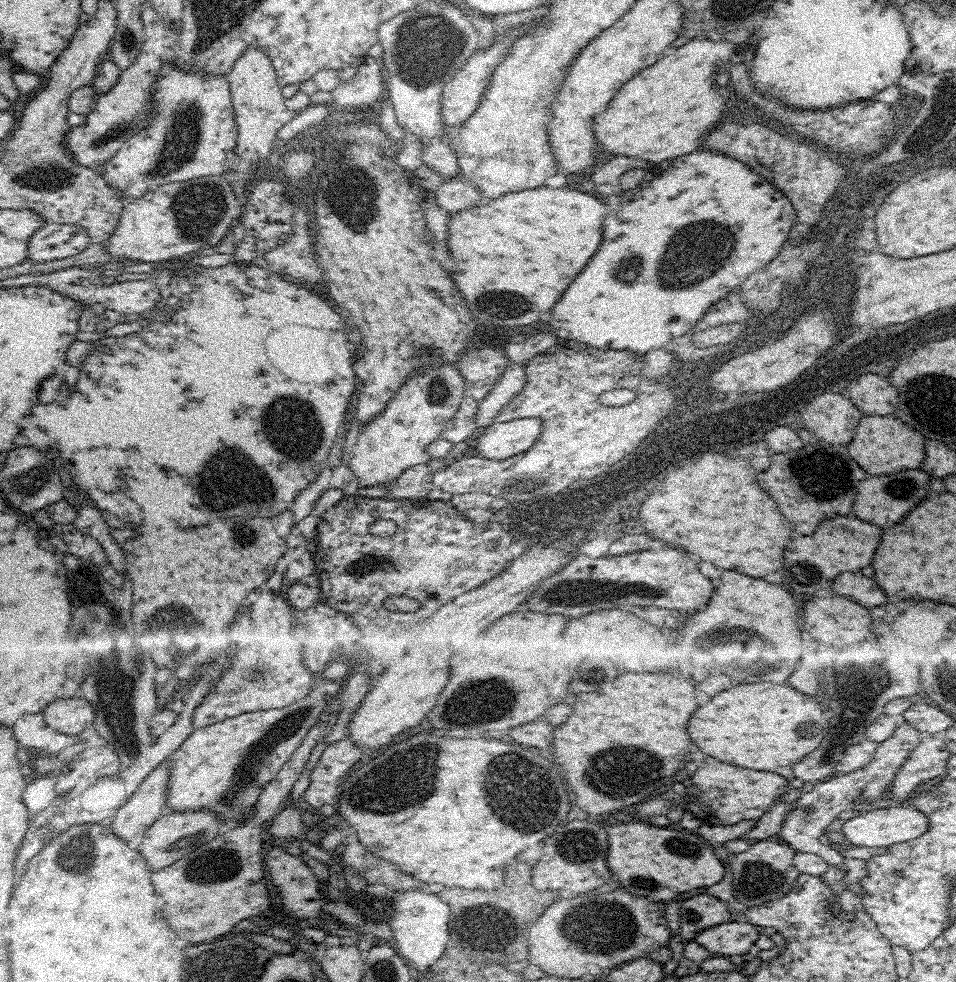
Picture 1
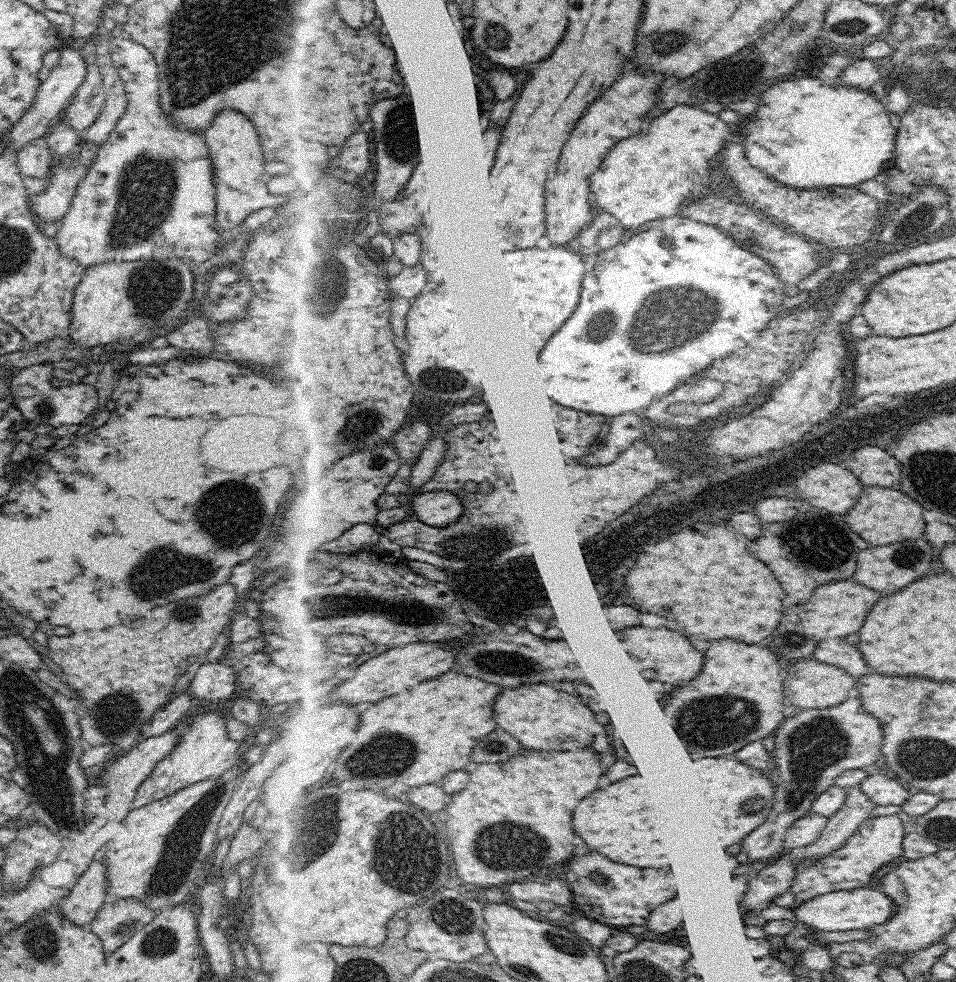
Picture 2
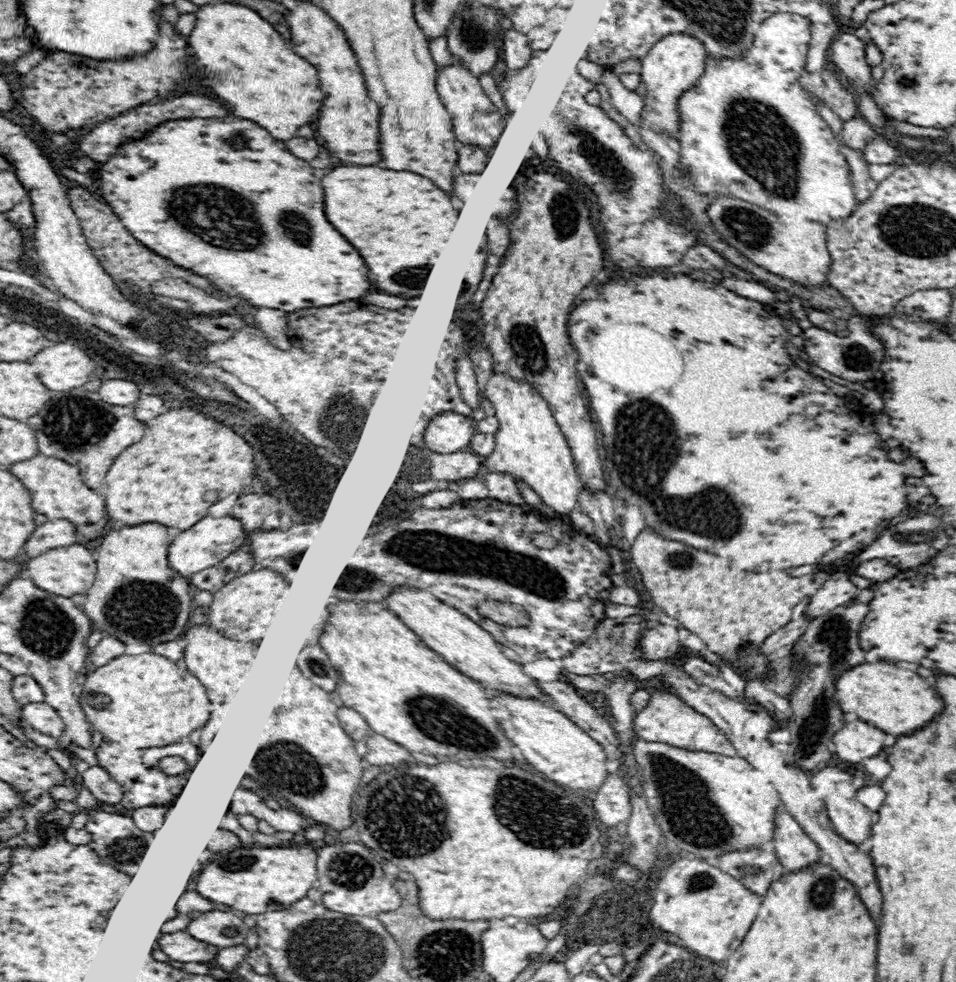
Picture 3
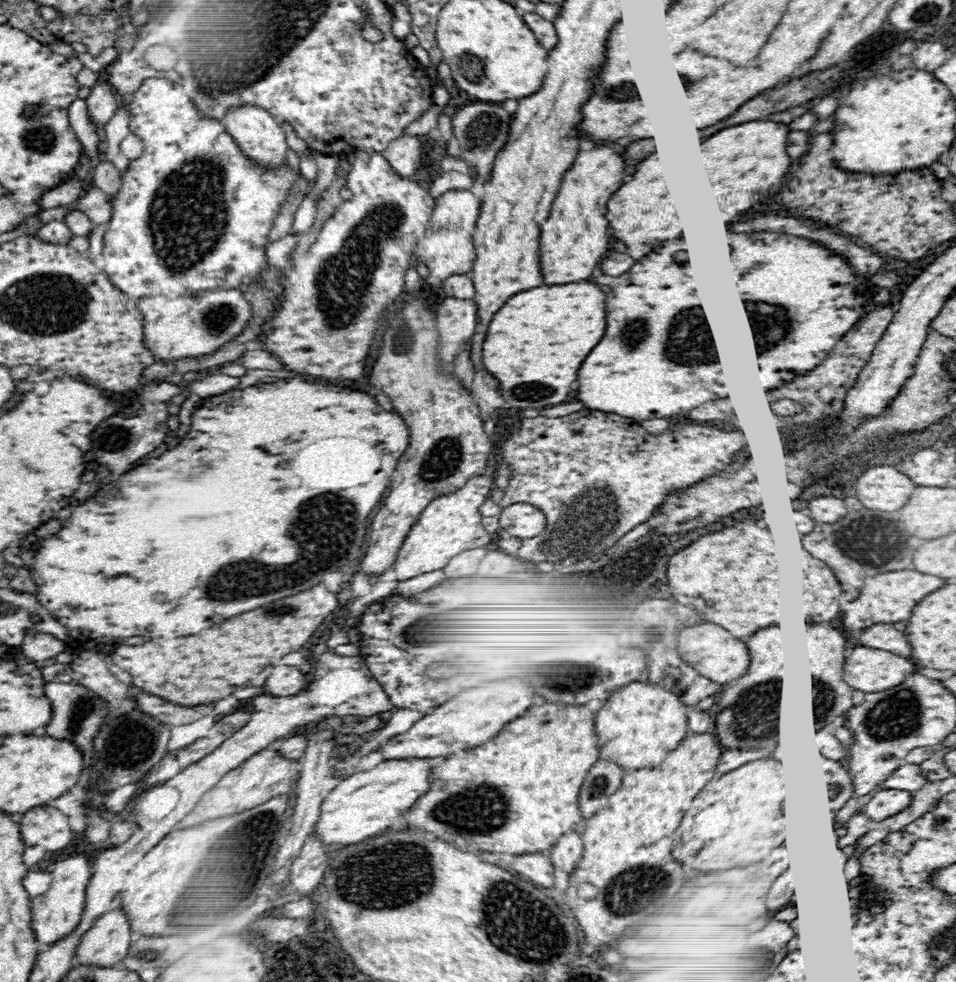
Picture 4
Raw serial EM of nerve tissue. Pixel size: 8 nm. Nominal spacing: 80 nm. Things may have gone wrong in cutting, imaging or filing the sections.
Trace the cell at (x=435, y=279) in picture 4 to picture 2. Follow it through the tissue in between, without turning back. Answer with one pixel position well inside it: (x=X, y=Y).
(x=421, y=193)

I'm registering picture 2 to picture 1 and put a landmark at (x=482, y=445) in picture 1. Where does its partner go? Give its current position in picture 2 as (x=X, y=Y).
(x=421, y=505)

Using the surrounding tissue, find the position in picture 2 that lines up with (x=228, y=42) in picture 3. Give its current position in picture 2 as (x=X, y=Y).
(x=691, y=140)

